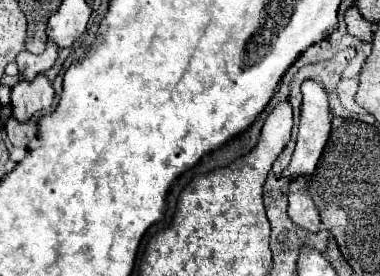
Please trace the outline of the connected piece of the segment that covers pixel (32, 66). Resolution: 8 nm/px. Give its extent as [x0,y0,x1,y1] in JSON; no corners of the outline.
[16,40,58,80]

